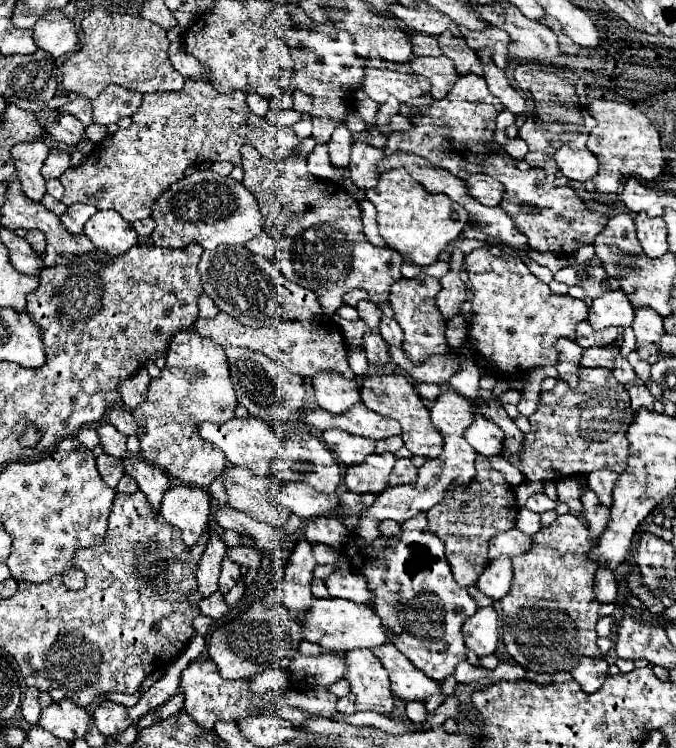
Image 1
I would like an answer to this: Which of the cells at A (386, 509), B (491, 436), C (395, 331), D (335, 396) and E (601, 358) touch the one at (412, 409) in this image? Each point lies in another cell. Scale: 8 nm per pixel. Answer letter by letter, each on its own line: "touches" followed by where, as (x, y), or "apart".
A: touches (439, 433)
B: apart
C: apart
D: touches (360, 391)
E: apart

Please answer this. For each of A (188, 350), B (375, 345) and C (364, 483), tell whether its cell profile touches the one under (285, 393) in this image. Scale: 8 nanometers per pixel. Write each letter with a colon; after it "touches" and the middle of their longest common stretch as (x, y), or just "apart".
A: touches (230, 376)
B: apart
C: apart

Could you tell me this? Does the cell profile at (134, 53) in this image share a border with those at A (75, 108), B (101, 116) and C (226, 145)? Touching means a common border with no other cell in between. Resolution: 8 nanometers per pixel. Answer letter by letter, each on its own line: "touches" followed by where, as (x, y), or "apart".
A: touches (83, 95)
B: touches (120, 86)
C: touches (166, 90)

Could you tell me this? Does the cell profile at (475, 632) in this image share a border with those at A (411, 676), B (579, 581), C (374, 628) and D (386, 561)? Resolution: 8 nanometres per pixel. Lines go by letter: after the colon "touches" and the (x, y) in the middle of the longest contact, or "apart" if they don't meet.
A: apart
B: touches (499, 621)
C: apart
D: touches (462, 633)

